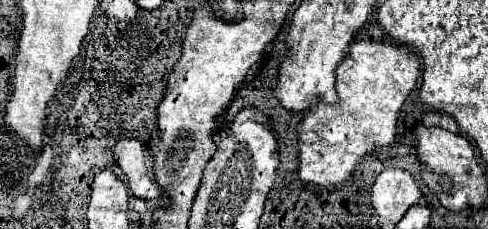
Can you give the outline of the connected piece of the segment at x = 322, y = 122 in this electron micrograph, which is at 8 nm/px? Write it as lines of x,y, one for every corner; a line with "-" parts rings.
357,41
335,75
339,101
333,105
311,105
297,127
299,179
321,187
337,187
347,181
367,153
395,139
399,111
417,83
419,59
407,47

